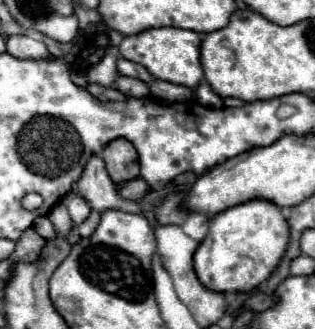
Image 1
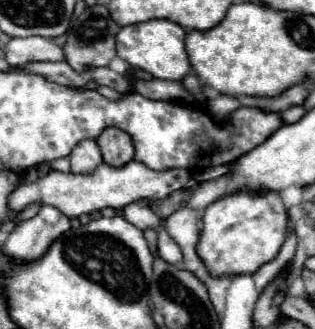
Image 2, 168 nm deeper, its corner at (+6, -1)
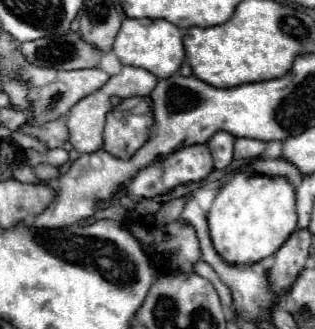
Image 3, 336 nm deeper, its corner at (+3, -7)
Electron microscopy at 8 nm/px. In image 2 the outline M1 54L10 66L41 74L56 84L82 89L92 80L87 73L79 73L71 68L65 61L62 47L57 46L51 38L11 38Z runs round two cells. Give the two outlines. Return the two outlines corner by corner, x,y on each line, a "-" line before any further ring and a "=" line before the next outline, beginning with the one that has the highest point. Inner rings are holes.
32,36
29,38
11,38
2,50
6,63
14,68
32,62
56,62
65,60
61,46
51,38
=
65,61
56,62
32,62
19,66
19,69
32,74
41,74
51,82
68,87
84,88
91,77
87,73
76,72

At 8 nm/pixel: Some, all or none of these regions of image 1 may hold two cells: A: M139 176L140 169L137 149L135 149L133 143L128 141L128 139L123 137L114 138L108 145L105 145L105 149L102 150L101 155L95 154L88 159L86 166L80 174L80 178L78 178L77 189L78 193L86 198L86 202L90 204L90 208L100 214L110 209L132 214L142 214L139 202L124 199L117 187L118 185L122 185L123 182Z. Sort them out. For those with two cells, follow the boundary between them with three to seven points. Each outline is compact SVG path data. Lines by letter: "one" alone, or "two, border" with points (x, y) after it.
A: two, border (101, 155), (105, 169), (116, 186)

